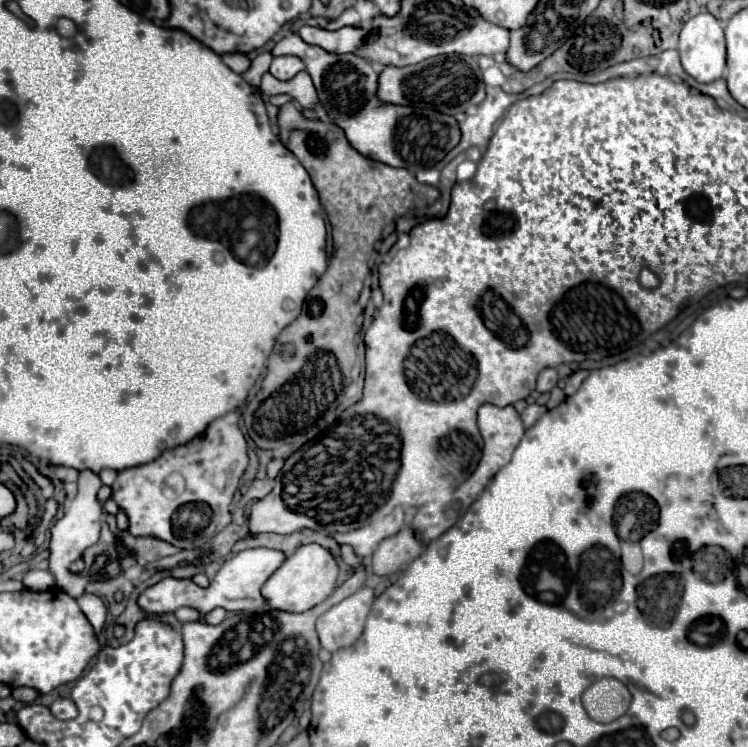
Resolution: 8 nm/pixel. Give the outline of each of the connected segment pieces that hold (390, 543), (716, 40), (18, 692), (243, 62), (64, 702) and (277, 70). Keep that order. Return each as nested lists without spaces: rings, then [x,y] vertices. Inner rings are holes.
[[[403,527],[397,535],[383,539],[377,551],[373,553],[371,559],[373,573],[375,575],[397,573],[403,565],[415,561],[421,553],[423,553],[423,545],[419,543],[411,527]]]
[[[699,13],[689,19],[679,35],[679,55],[683,69],[699,83],[713,83],[725,71],[725,37],[721,23],[711,13]]]
[[[17,687],[17,689],[13,689],[11,695],[13,695],[17,701],[33,703],[33,701],[39,697],[39,691],[35,691],[35,689],[31,689],[31,687]]]
[[[229,53],[229,55],[223,55],[223,61],[227,67],[231,67],[235,73],[245,73],[251,65],[251,59],[247,55],[241,55],[241,53]]]
[[[57,699],[53,705],[51,705],[51,713],[57,717],[57,719],[75,719],[79,715],[75,703],[71,699]]]
[[[283,55],[283,57],[273,57],[273,63],[271,63],[269,71],[271,71],[271,75],[275,75],[281,81],[289,81],[297,73],[301,73],[303,69],[305,69],[305,65],[303,65],[303,61],[299,57]]]

